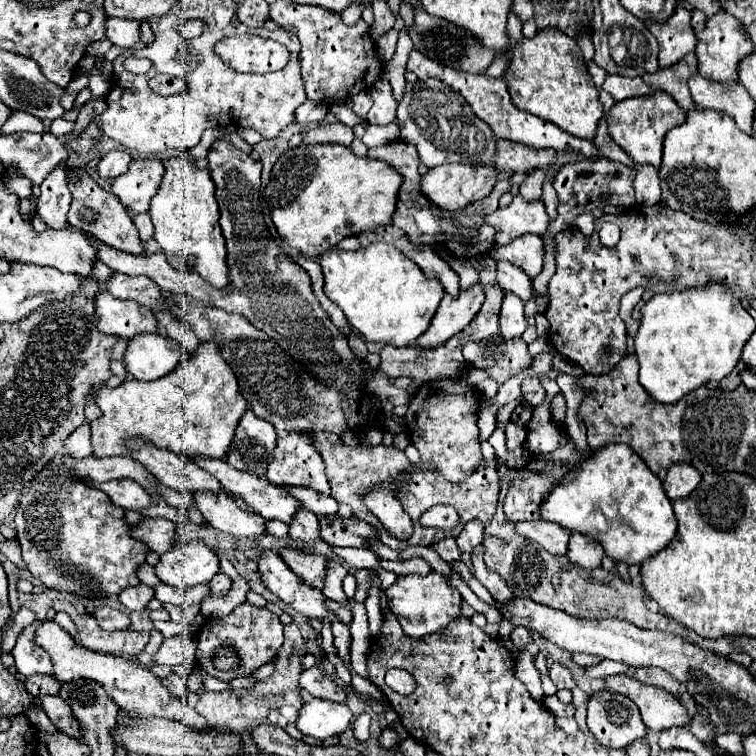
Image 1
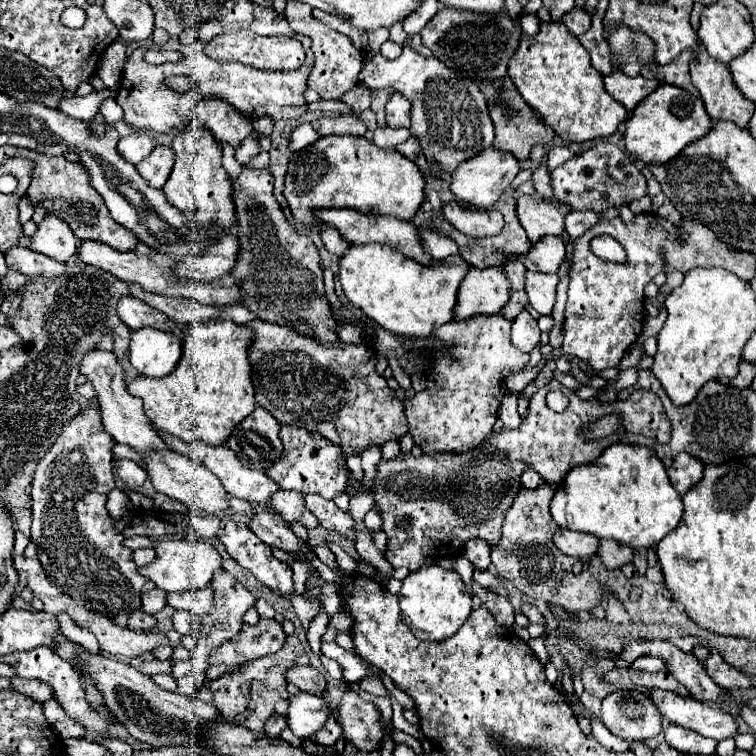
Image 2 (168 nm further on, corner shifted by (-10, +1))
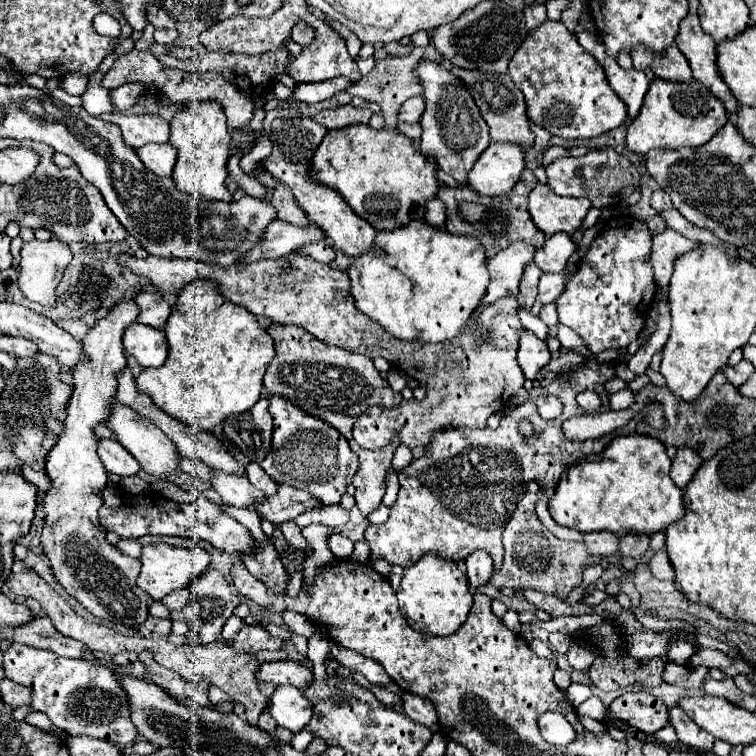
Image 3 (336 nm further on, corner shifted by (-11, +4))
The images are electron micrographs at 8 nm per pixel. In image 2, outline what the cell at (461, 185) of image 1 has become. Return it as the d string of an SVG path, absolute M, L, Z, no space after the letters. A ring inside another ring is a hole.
M491 146L485 152L481 152L479 156L459 164L459 168L451 174L451 186L449 188L461 202L465 202L469 206L491 208L501 198L505 188L513 182L519 168L521 168L519 162L509 152L501 152L501 150Z

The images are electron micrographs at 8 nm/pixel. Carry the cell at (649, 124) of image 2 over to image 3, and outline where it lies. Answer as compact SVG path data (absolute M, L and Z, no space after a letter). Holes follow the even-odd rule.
M654 79L644 97L640 115L628 125L628 149L638 155L646 155L650 149L680 149L700 147L708 143L716 131L728 123L728 113L720 99L716 99L708 87L698 81L670 83Z

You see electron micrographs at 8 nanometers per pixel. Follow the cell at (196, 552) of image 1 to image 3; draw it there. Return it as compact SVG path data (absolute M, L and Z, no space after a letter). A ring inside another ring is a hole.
M150 543L142 547L140 563L142 571L138 575L138 587L144 589L154 601L162 601L168 593L180 587L188 587L188 583L192 583L200 573L204 573L210 563L210 555L204 549L182 549L166 543Z

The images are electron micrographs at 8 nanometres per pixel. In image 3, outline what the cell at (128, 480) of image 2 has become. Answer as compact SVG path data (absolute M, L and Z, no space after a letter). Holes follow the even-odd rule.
M114 439L98 441L98 457L108 473L128 477L128 475L138 475L140 471L140 463L132 455L128 455L126 449Z

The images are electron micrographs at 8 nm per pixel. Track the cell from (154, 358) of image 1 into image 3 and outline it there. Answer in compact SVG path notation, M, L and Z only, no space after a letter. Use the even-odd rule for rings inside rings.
M132 323L122 337L124 353L132 355L142 367L160 367L166 361L168 345L162 331L150 325Z

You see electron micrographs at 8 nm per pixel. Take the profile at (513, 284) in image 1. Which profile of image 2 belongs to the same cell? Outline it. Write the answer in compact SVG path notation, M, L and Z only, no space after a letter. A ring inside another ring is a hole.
M525 272L525 292L529 296L529 304L539 314L551 314L555 304L555 286L559 278L557 274L539 274L539 272Z

